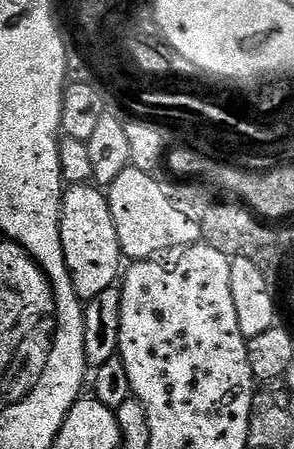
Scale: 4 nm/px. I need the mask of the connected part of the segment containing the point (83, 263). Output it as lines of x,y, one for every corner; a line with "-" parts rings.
91,183
70,186
63,194
59,226
61,227
61,251
65,251
65,263
69,267
73,287
80,301
84,303
92,301
94,297
101,295
101,291
112,288
120,280
121,266
125,261
117,239
117,227
113,227
113,211
109,211
106,192

